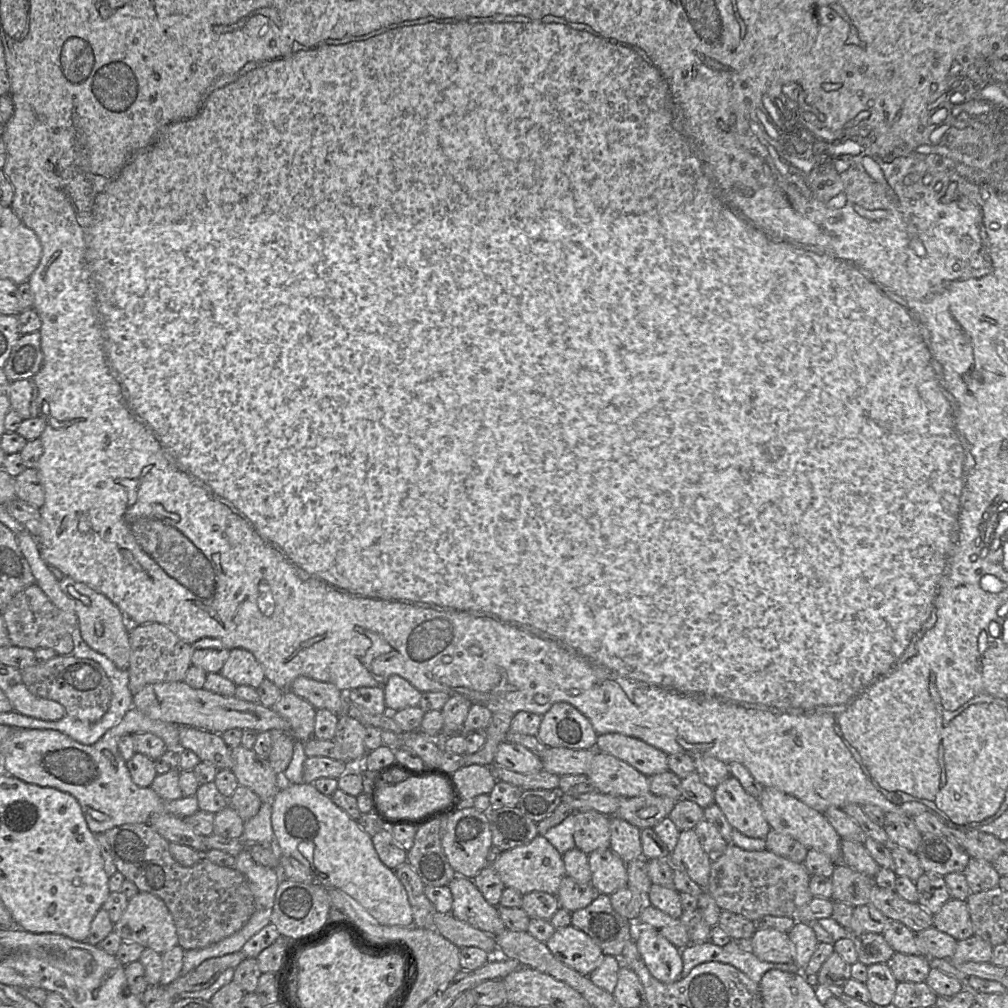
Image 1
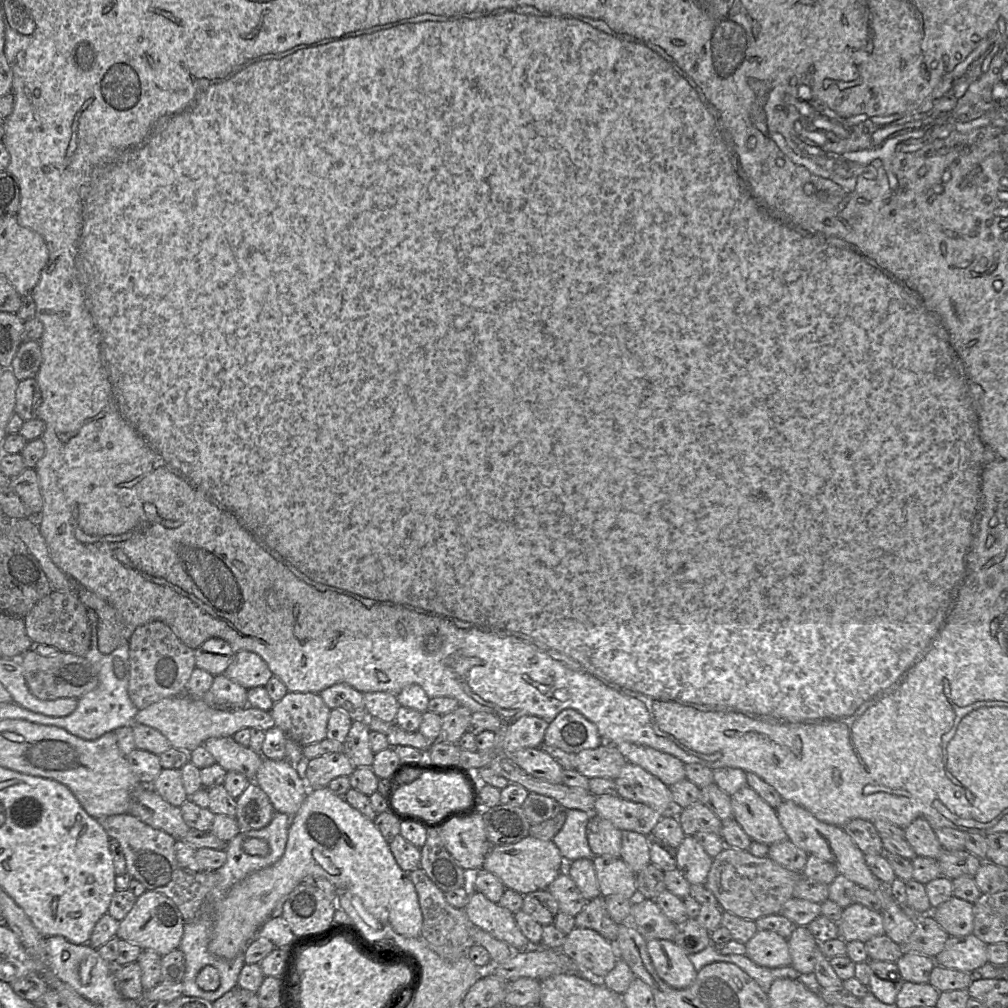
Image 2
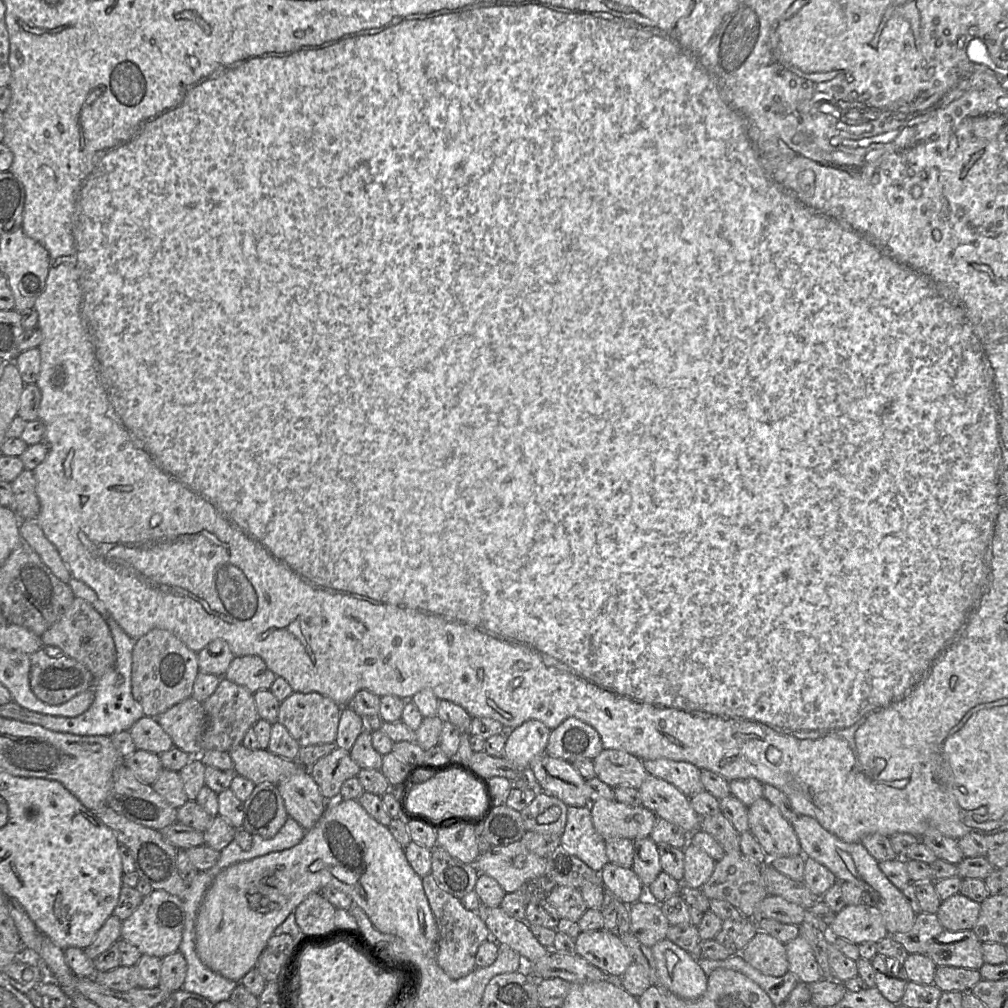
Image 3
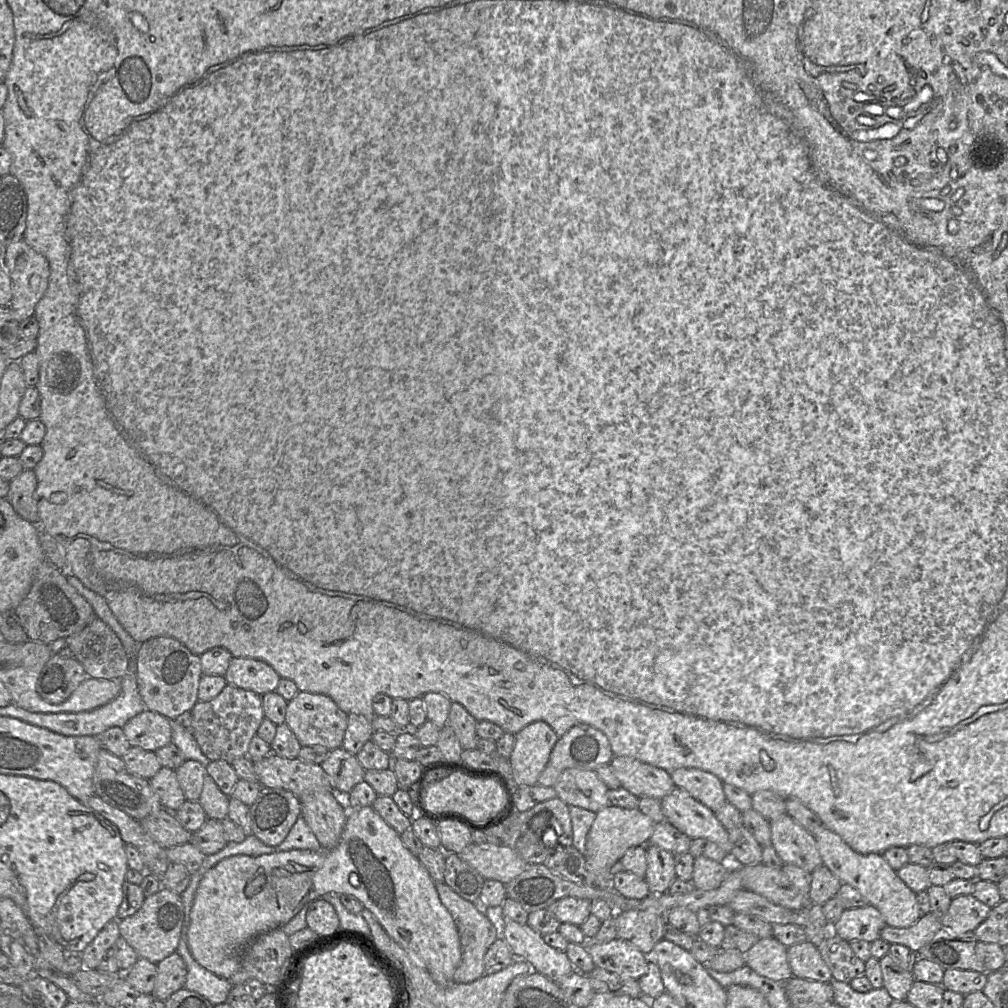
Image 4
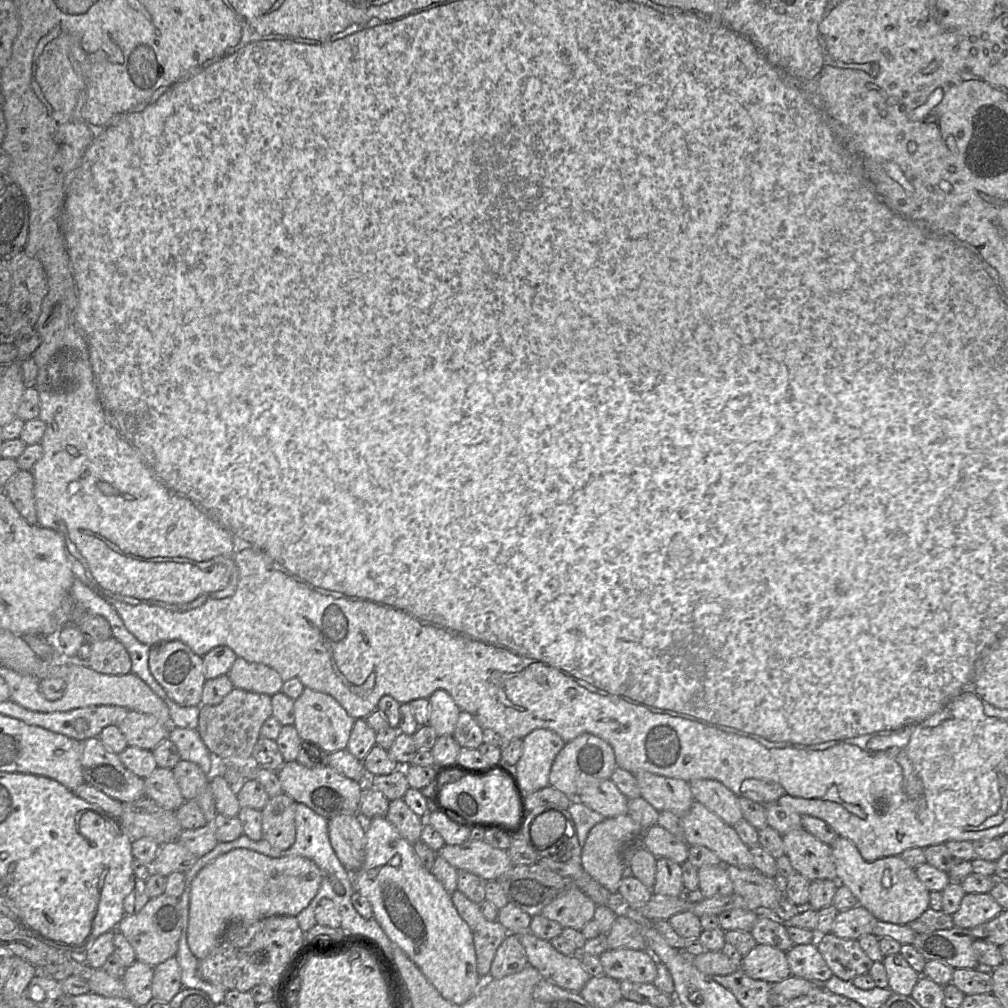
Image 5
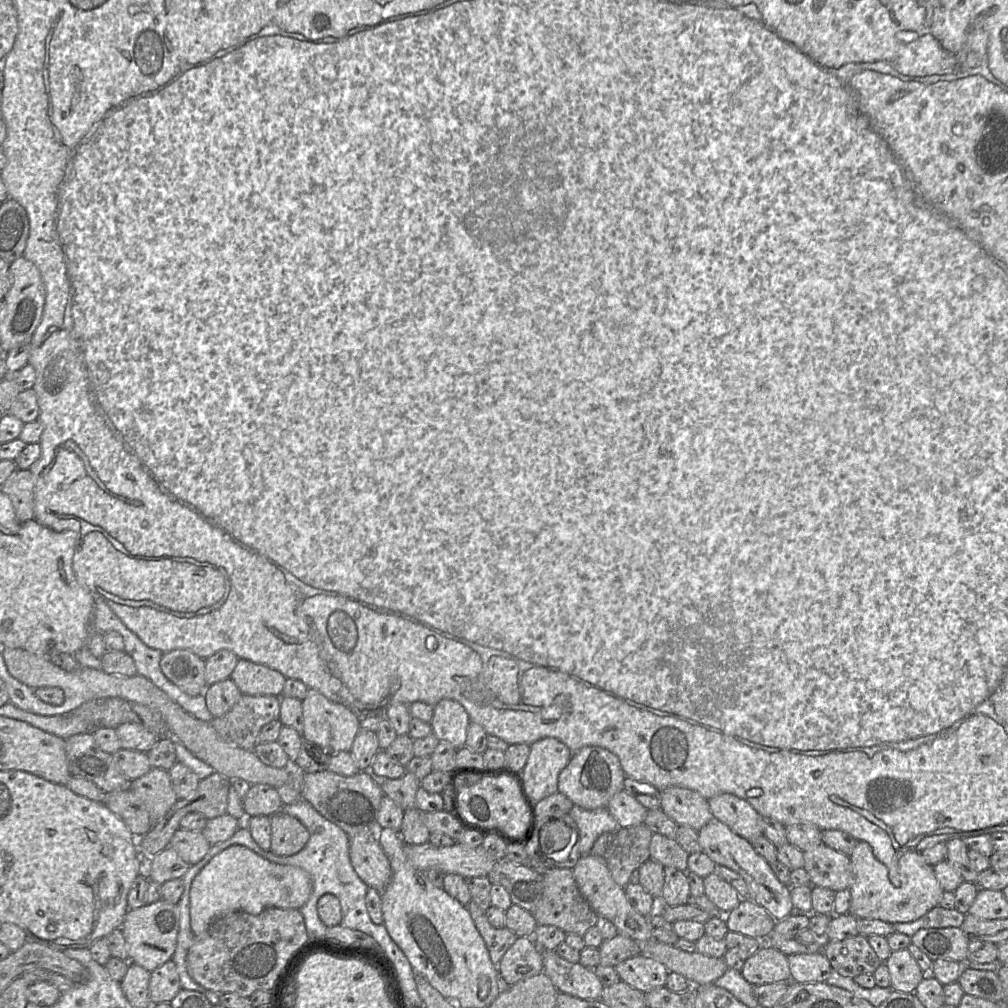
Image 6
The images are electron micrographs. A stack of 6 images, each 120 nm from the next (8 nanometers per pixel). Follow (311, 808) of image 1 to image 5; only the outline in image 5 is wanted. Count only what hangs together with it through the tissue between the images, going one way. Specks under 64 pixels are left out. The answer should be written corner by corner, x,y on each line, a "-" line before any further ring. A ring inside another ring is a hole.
385,817
365,821
365,857
361,868
354,874
355,891
370,902
374,919
379,923
391,942
398,946
422,971
441,996
460,1005
477,991
480,975
477,971
473,934
469,925
455,908
451,894
426,870
417,858
413,844
401,836
-
244,848
220,855
192,881
187,930
190,951
198,960
206,958
232,922
254,923
271,916
296,917
316,896
321,882
320,869
302,856
271,858

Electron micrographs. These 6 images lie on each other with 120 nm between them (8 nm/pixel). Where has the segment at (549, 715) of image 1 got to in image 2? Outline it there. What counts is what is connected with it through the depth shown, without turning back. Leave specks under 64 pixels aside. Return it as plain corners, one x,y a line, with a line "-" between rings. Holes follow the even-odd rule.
568,708
548,724
543,743
565,752
578,753
596,748
604,741
592,722
580,712

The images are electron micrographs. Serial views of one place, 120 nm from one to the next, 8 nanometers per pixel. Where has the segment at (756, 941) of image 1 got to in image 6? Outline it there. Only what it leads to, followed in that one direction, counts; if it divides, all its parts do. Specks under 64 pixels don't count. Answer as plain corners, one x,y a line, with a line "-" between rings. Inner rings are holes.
765,943
744,961
741,974
754,986
791,981
787,955

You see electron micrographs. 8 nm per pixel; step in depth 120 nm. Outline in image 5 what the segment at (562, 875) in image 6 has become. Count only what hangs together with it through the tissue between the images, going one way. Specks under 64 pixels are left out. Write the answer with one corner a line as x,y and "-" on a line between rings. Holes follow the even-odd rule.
578,886
567,888
546,905
541,914
550,920
558,922
563,928
582,930
586,923
593,919
596,903
593,902

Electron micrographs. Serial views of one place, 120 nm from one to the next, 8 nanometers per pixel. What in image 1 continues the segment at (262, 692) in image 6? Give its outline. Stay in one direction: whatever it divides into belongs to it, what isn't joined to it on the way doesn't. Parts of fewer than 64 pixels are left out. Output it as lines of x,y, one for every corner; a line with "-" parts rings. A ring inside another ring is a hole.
243,648
229,650
220,674
236,686
245,685
255,689
265,679
262,665
250,651

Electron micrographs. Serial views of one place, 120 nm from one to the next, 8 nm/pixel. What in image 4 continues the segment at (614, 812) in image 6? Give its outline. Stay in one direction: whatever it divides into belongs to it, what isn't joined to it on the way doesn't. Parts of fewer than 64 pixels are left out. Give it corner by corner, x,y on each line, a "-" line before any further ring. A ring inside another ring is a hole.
566,769
561,773
553,788
557,797
568,806
577,806
597,813
610,805
609,789
594,770

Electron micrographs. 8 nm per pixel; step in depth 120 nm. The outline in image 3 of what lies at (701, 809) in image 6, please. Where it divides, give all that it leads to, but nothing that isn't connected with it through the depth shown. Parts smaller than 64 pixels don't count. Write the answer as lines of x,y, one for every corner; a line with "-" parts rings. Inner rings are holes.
603,749
594,759
596,777
614,788
629,786
638,789
649,775
643,761
627,752

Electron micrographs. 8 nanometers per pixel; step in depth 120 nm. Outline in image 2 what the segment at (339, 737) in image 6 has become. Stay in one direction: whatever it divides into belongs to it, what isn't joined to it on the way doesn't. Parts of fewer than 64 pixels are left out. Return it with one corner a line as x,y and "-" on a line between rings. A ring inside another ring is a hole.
288,692
270,710
275,727
302,747
327,737
330,712
318,693
297,692

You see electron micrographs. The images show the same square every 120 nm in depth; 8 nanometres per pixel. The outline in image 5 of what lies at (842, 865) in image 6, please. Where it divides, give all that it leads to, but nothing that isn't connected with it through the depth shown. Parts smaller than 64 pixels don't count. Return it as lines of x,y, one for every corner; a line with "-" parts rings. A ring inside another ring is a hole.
803,827
782,835
785,855
792,867
810,881
837,880
831,846
817,839

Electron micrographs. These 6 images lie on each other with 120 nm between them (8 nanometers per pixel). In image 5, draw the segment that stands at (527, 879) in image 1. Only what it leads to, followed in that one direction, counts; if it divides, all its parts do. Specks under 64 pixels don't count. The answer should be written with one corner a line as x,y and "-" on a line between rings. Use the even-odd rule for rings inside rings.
484,840
445,844
437,855
457,870
473,873
486,881
497,880
513,865
507,850
495,848

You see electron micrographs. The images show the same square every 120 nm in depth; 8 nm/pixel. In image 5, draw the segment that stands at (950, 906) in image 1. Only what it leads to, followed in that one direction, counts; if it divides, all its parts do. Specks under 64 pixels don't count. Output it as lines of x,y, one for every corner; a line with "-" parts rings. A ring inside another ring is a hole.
990,893
965,894
959,909
952,915
954,927
973,929
1003,911

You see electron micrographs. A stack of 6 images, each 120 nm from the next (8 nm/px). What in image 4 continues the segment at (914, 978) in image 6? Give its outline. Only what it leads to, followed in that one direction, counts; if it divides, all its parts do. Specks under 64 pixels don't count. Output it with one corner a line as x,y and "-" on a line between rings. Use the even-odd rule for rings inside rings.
885,955
880,960
883,978
883,988
887,990
893,1000
906,1000
907,994
915,981
911,970
899,966
891,955

